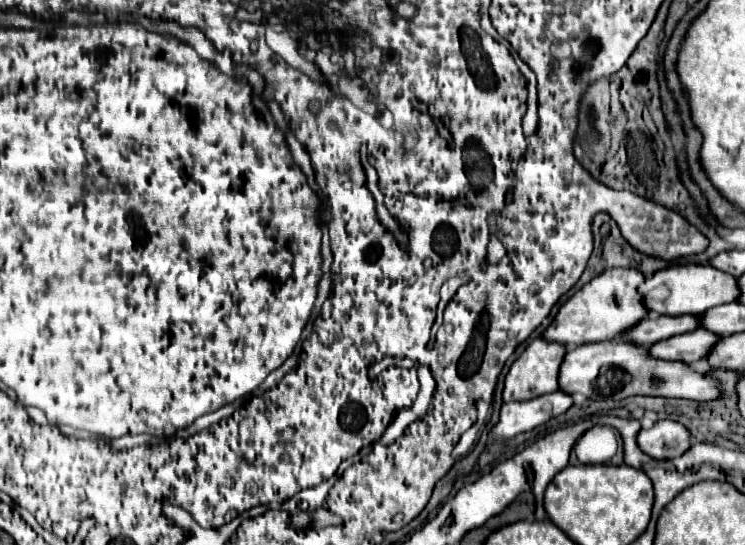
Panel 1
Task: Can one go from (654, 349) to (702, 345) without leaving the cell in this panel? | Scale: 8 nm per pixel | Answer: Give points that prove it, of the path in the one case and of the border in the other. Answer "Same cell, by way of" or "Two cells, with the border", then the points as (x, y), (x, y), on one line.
Same cell, by way of (678, 345)

